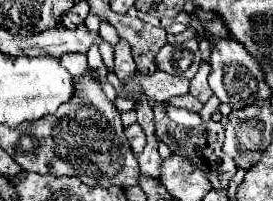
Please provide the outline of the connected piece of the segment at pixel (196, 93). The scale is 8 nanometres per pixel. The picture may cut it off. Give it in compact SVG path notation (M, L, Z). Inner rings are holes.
M203 61L203 63L201 63L201 67L199 67L199 71L197 71L197 75L191 79L189 93L191 93L195 99L199 99L201 103L205 103L205 101L213 95L211 87L209 87L209 83L207 83L209 73L211 73L211 65Z

